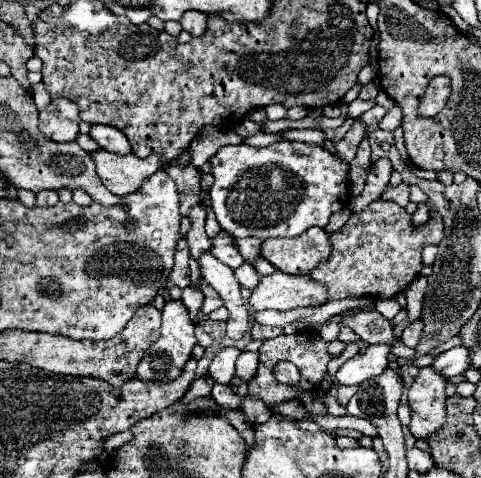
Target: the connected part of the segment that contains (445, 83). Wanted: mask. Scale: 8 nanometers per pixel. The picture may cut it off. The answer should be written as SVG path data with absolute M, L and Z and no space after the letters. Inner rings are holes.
M434 77L426 89L426 97L420 101L420 115L434 117L436 113L440 113L450 94L450 79L448 77Z

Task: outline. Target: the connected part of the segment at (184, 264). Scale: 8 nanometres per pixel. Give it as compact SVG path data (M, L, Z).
M180 241L178 247L176 247L176 255L174 255L174 267L172 267L172 273L170 273L170 281L184 289L190 285L190 269L188 269L188 255L190 255L190 249L186 245L186 241Z

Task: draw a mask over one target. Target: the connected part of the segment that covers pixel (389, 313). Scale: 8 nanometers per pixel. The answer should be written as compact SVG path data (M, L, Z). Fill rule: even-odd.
M392 299L392 301L376 301L374 309L380 315L384 315L386 319L394 319L394 315L398 313L398 303L396 303L396 299Z

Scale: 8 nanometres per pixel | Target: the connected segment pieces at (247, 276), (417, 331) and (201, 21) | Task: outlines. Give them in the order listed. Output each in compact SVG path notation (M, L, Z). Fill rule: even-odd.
M242 263L240 269L236 269L236 279L238 279L238 283L240 283L242 287L246 287L246 289L254 289L254 287L258 285L260 275L258 275L258 271L256 271L254 265L250 265L250 263Z
M416 319L416 321L406 321L404 325L404 345L408 347L416 347L418 341L420 341L420 335L422 335L422 319Z
M186 11L180 19L184 31L188 31L190 35L198 35L198 33L204 33L206 29L206 15L200 13L200 11Z

